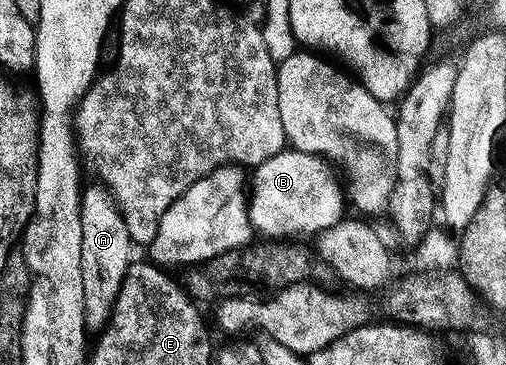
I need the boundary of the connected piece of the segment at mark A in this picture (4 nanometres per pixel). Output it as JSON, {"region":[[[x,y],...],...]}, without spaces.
{"region":[[[100,184],[89,185],[82,191],[80,224],[82,225],[82,259],[84,322],[88,331],[104,329],[113,313],[115,300],[133,261],[133,241],[126,222],[117,209],[113,195]]]}

